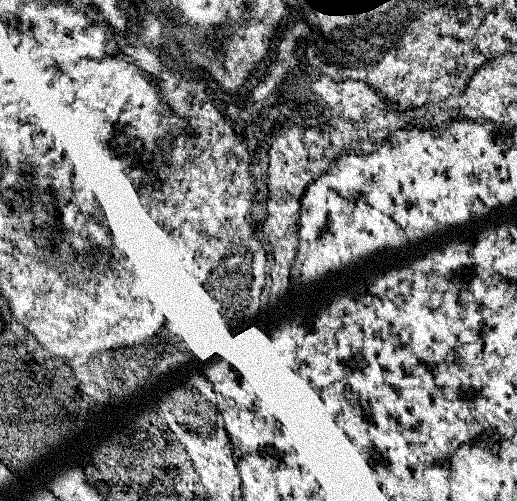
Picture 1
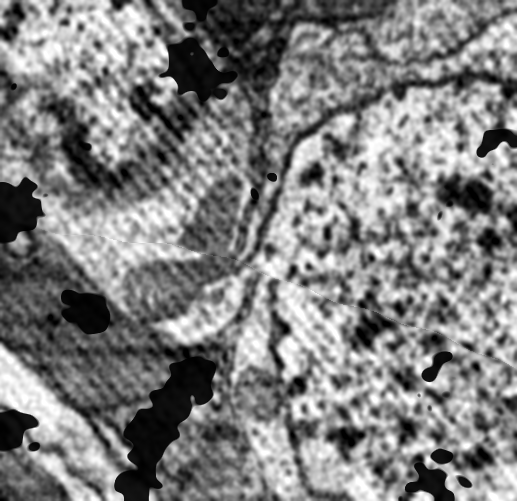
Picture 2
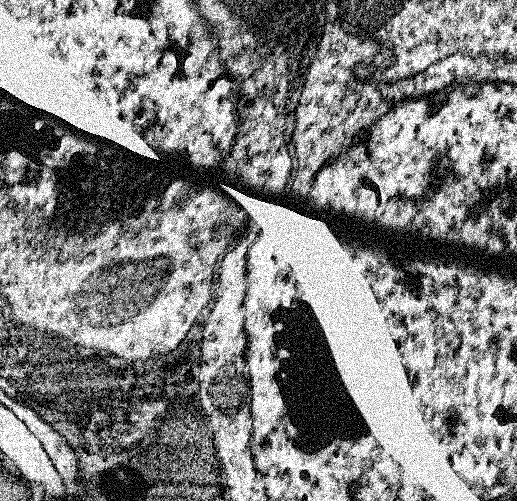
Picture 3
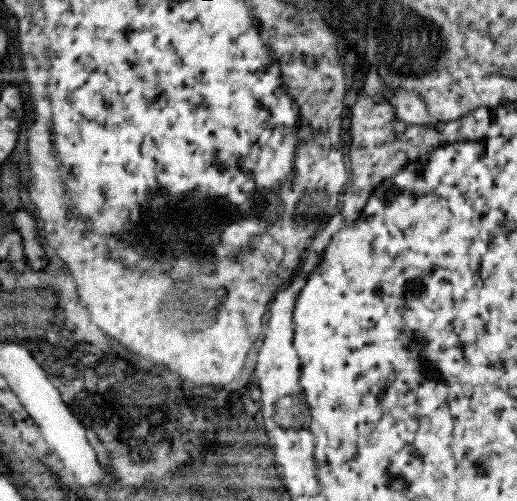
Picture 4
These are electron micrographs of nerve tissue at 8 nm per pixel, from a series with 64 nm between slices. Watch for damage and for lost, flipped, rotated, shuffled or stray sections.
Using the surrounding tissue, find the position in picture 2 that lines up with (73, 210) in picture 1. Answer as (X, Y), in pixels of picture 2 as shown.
(97, 132)

